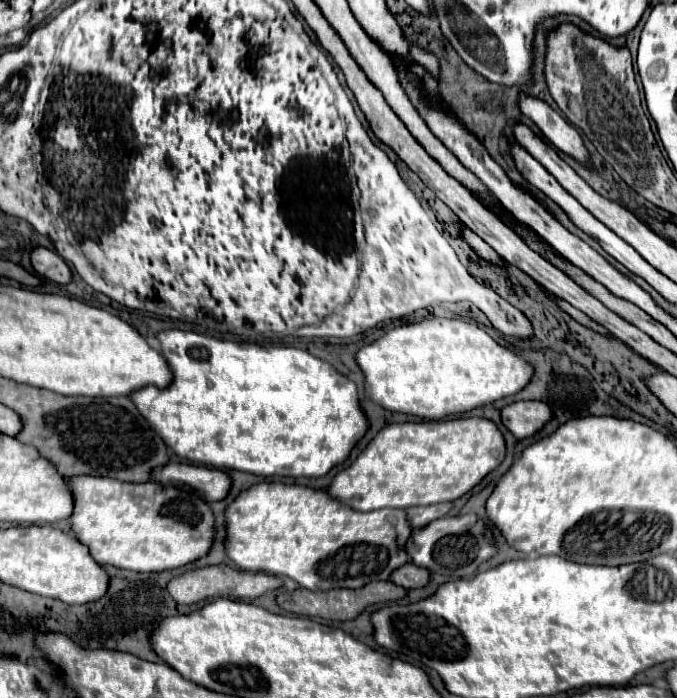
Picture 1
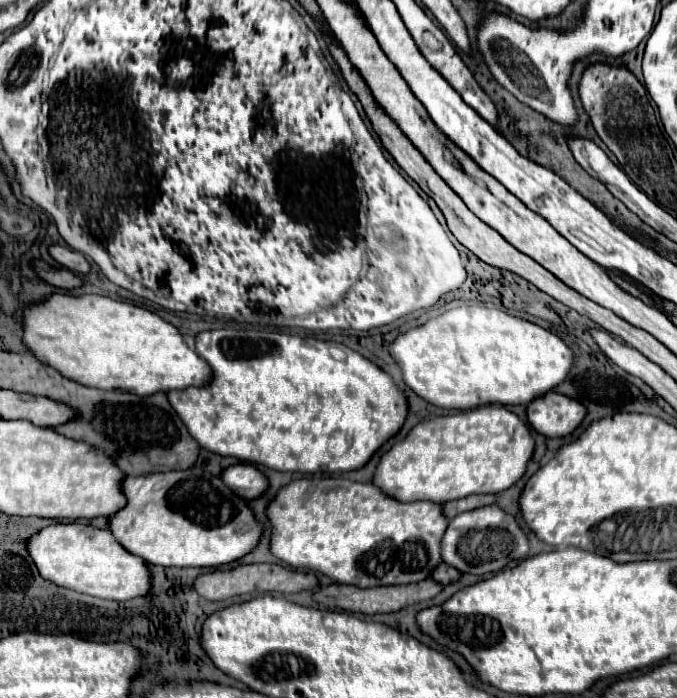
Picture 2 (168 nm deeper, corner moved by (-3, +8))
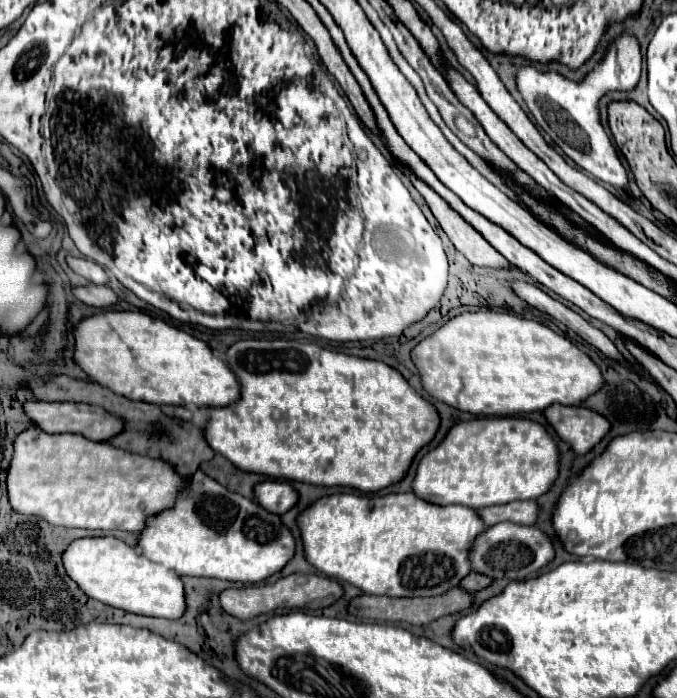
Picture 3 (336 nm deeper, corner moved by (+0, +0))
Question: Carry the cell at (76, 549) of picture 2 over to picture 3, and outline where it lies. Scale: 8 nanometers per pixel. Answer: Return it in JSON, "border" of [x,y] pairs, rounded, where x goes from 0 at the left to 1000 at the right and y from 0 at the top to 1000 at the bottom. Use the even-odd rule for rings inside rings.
{"border":[[[165,768],[121,771],[115,777],[106,777],[95,797],[95,814],[97,822],[109,828],[109,834],[115,834],[115,840],[133,857],[168,871],[248,888],[269,885],[278,871],[269,828],[257,817],[210,799],[201,785]]]}

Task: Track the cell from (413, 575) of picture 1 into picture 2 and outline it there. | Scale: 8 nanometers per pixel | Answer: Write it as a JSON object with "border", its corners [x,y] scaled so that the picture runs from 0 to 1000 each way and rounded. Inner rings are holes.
{"border":[[[648,808],[645,814],[640,814],[637,817],[637,822],[634,822],[634,828],[637,831],[643,831],[643,834],[648,834],[648,837],[663,837],[663,834],[669,834],[669,831],[675,831],[681,822],[672,817],[672,814],[666,814],[666,811],[660,811],[660,808]]]}

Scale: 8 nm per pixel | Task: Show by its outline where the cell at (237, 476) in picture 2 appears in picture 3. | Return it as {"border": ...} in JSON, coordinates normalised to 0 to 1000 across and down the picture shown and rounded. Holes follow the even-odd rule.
{"border":[[[387,691],[375,708],[378,719],[405,736],[419,736],[440,719],[440,705],[425,691]]]}

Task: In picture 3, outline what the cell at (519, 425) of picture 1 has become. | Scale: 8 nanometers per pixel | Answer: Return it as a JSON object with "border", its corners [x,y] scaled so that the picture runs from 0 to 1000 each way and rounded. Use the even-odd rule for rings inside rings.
{"border":[[[812,582],[806,599],[851,650],[869,650],[901,619],[901,602],[863,582]]]}

